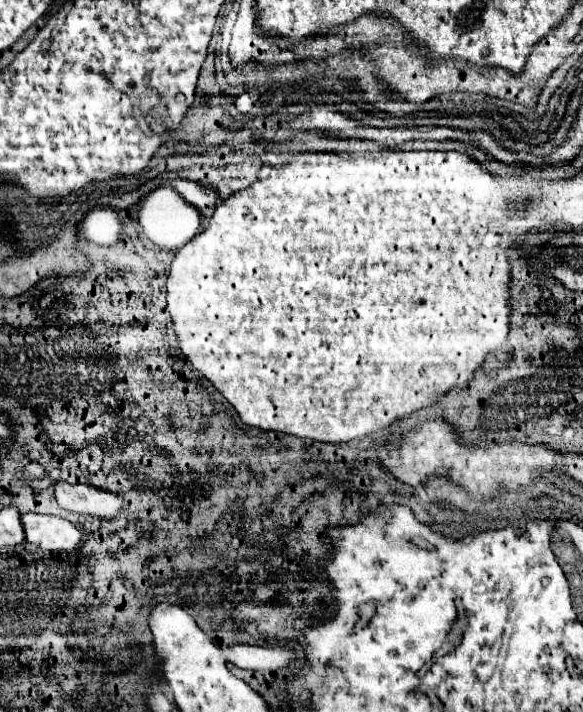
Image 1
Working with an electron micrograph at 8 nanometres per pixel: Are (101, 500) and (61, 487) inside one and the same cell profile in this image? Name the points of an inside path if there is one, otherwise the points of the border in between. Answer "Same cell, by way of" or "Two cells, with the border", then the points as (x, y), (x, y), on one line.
Same cell, by way of (90, 504), (64, 497)

